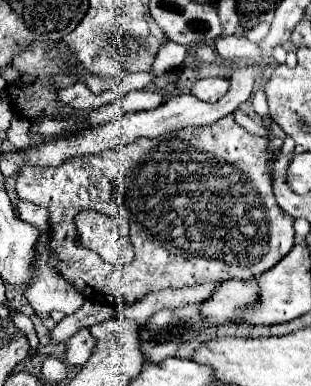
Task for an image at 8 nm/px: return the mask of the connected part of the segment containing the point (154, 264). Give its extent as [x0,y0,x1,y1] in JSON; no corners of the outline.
[17,114,295,305]

